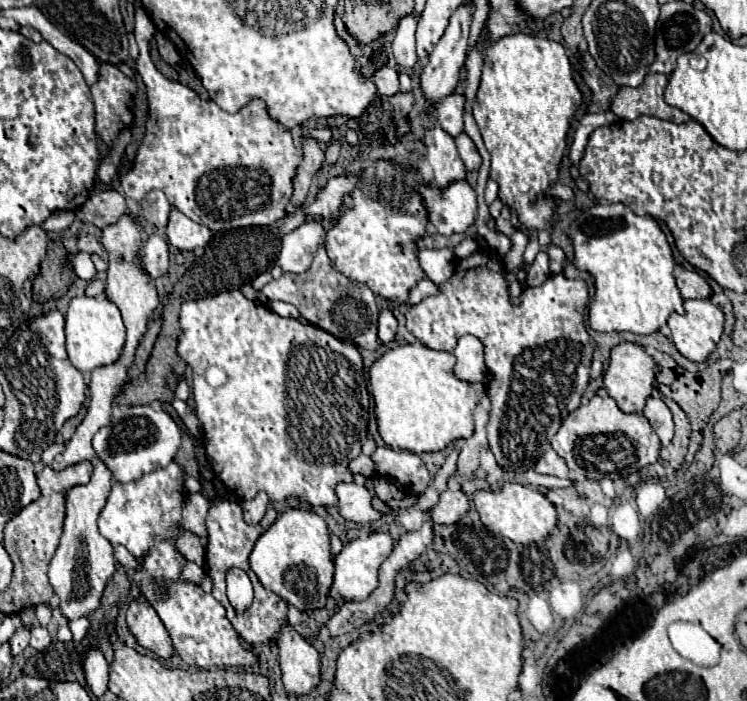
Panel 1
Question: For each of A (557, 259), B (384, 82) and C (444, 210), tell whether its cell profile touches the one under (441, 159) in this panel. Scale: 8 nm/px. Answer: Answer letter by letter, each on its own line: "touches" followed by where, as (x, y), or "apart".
A: apart
B: apart
C: touches (447, 184)

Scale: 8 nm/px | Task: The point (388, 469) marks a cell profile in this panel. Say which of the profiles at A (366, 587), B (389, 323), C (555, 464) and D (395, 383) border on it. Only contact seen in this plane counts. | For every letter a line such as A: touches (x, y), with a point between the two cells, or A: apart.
A: apart
B: apart
C: apart
D: touches (403, 449)

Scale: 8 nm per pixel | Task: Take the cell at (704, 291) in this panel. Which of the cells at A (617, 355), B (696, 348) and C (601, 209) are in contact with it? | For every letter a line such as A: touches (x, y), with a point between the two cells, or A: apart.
A: apart
B: touches (696, 298)
C: touches (676, 283)

